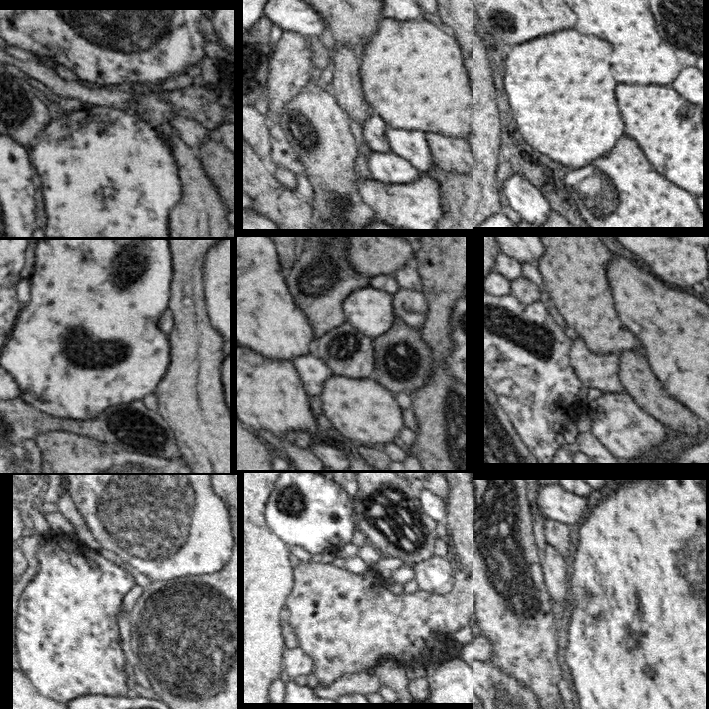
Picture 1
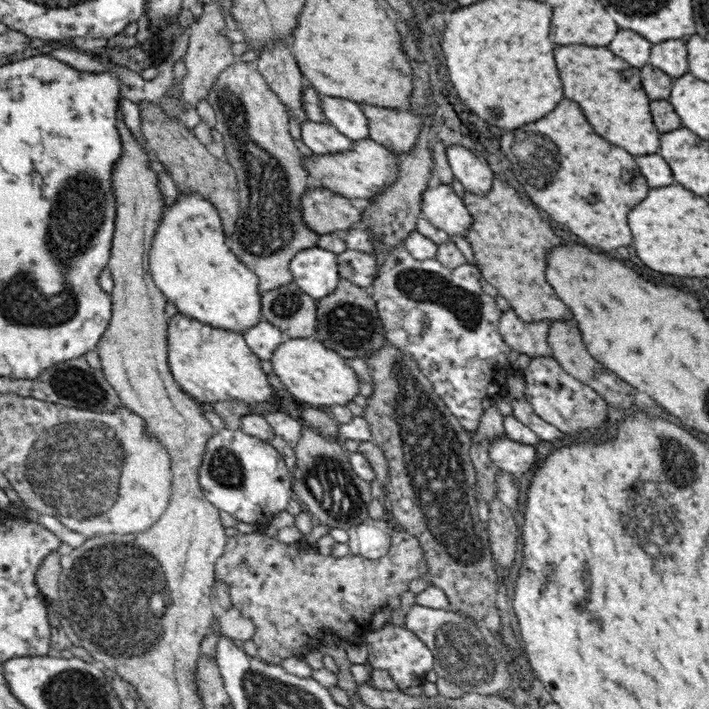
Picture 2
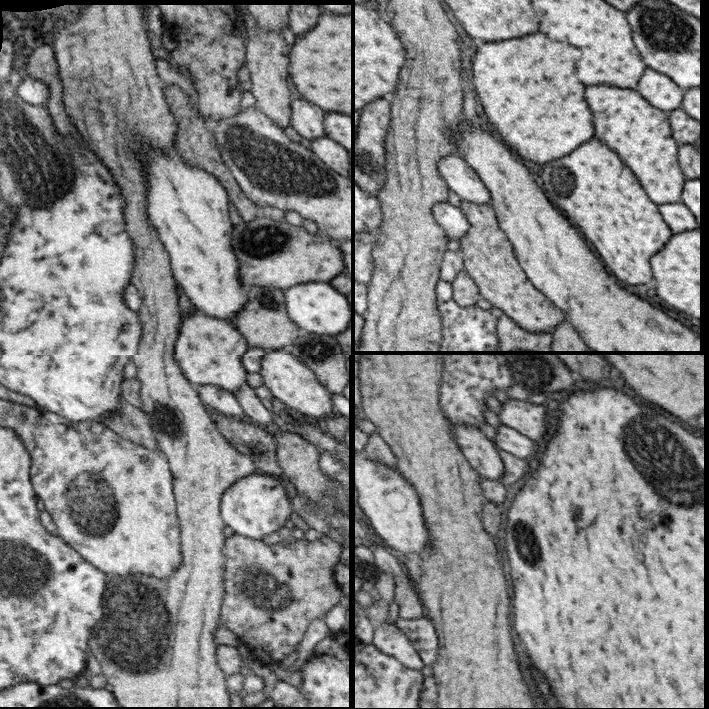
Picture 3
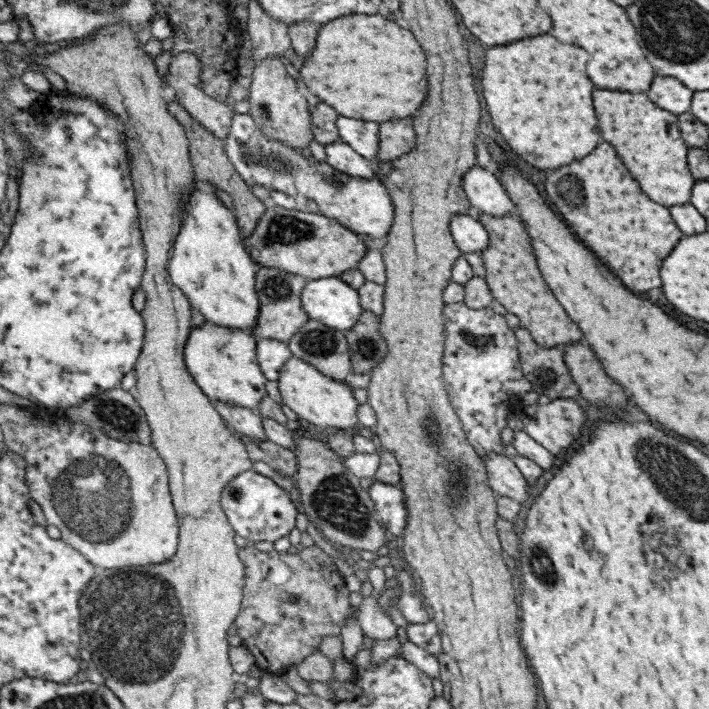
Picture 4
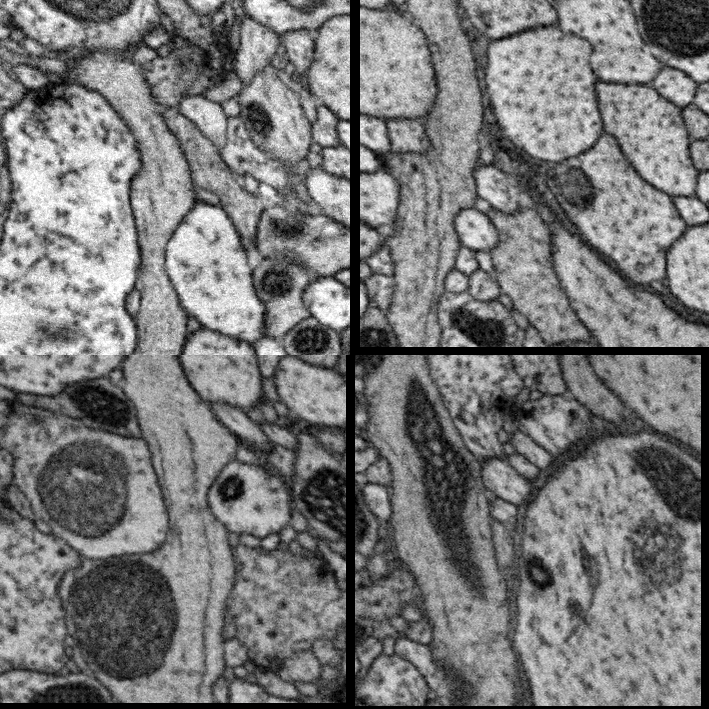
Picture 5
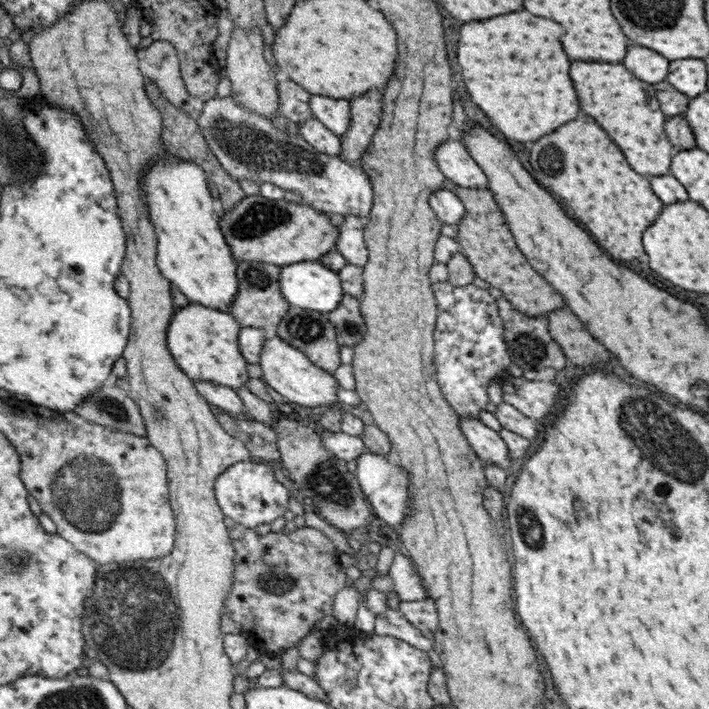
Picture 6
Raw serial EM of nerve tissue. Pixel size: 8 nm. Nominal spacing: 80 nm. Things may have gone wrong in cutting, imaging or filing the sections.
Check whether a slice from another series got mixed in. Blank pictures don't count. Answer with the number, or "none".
none

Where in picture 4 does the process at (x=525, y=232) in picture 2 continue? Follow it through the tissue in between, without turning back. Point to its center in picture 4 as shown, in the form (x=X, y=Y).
(x=510, y=269)

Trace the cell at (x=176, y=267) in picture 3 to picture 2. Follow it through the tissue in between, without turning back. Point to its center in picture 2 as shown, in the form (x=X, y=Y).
(x=192, y=263)

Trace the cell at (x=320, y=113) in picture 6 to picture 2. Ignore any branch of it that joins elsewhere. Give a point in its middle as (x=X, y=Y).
(x=344, y=115)

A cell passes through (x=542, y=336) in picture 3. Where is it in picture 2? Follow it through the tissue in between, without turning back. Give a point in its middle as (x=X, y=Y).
(x=528, y=338)

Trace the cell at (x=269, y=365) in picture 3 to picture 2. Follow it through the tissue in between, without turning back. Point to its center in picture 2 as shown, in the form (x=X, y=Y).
(x=308, y=368)

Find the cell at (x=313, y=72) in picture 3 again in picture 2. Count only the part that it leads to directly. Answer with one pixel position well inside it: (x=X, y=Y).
(x=349, y=49)

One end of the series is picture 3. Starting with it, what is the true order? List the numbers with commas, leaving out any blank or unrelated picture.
3, 6, 4, 5, 1, 2

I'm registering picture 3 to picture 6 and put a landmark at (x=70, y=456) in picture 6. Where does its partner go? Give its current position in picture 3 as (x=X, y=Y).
(x=74, y=461)

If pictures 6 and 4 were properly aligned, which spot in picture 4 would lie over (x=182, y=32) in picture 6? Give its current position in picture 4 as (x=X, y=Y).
(x=208, y=44)

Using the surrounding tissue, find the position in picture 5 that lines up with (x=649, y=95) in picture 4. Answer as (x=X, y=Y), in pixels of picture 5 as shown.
(x=654, y=87)

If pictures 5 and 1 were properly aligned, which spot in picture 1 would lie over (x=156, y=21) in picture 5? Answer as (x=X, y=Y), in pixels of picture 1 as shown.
(x=189, y=45)

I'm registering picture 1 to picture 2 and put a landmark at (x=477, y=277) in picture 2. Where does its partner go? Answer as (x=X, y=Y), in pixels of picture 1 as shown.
(x=551, y=312)

